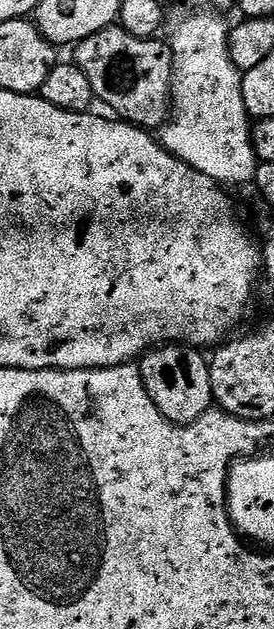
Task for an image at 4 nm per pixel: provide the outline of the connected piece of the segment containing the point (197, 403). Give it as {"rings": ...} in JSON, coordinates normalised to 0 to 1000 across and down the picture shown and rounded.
{"rings":[[[609,547],[544,558],[511,576],[518,609],[555,642],[569,642],[569,649],[584,649],[595,661],[613,669],[639,671],[646,677],[682,677],[730,668],[730,661],[745,661],[785,644],[774,604],[766,603],[766,577],[748,568],[737,571],[723,563],[734,561],[719,555],[686,550]]]}

